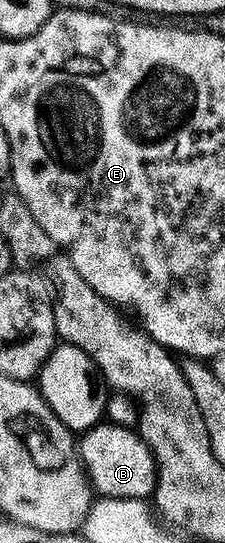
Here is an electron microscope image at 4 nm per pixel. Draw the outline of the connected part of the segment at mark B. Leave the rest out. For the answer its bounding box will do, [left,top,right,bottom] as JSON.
[77,421,155,500]

